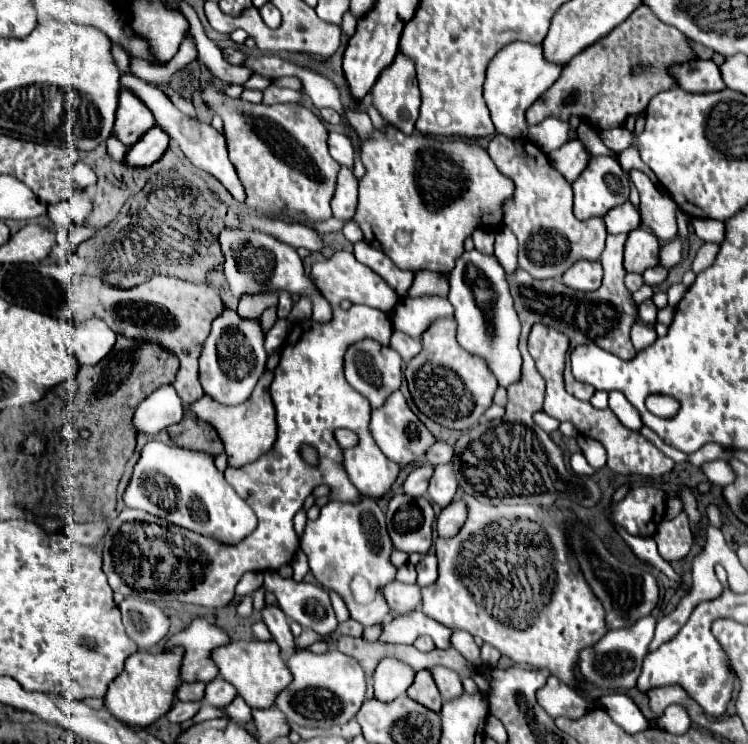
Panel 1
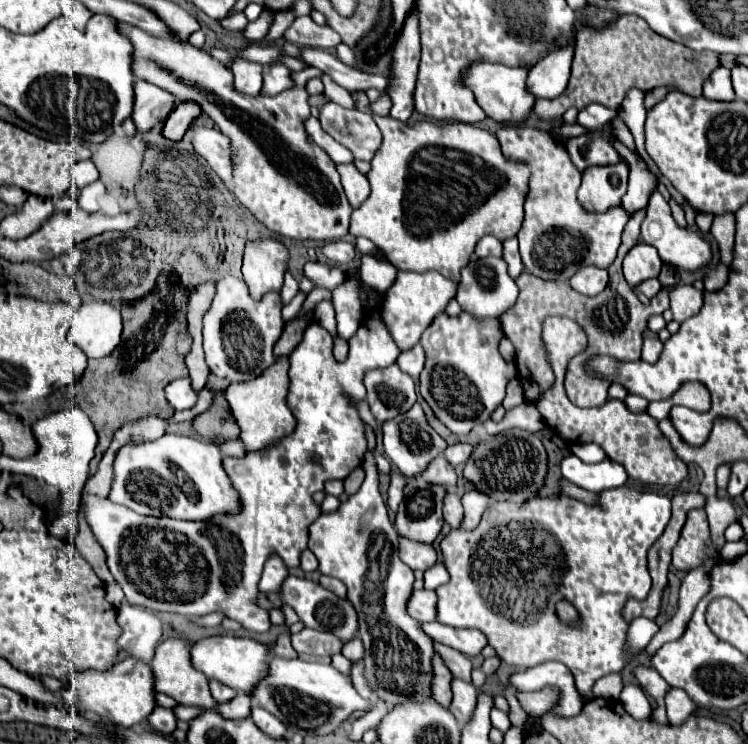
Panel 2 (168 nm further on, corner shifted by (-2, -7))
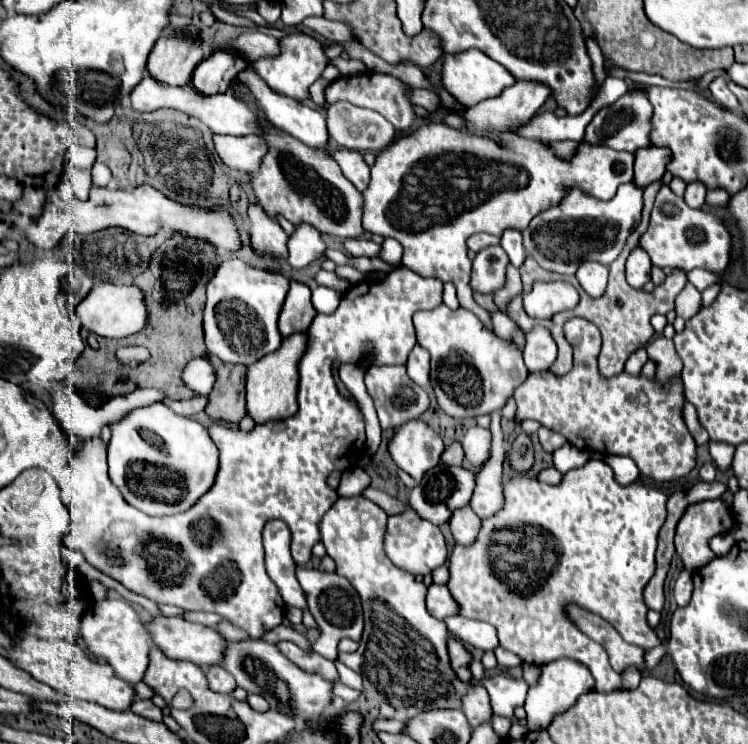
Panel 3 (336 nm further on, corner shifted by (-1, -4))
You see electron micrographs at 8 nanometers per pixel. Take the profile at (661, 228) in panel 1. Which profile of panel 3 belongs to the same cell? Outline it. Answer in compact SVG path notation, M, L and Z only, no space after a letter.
M662 186L656 196L650 226L646 234L640 238L640 246L648 252L652 264L660 268L670 266L684 272L690 272L694 268L704 268L710 272L722 272L726 270L730 260L732 234L720 216L706 210L690 208L684 202L684 198L676 196L670 190L670 186Z

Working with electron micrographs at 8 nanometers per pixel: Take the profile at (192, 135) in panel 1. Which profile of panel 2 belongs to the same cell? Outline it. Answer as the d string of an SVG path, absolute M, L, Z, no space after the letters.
M191 123L191 143L197 155L201 155L209 167L223 179L223 183L231 183L231 155L229 155L229 139L215 131L213 127L201 127Z

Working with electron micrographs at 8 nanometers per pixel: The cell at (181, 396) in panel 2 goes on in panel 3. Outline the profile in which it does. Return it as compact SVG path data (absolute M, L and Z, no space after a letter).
M202 356L202 358L194 358L186 366L182 380L186 380L186 386L194 388L194 392L198 392L200 396L208 396L210 388L216 382L216 372L214 372L214 366L210 364L210 360L206 356Z

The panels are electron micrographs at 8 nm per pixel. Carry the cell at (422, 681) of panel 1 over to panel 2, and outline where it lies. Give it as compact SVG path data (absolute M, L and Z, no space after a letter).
M435 655L431 659L433 663L433 681L431 681L431 697L433 701L437 701L443 707L449 707L451 703L451 673L449 669L443 665L443 661L439 659L439 655Z

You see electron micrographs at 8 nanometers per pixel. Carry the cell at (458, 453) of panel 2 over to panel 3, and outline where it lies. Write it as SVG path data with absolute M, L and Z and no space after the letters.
M482 426L468 428L468 432L462 438L462 446L464 446L464 452L466 452L466 460L472 466L482 468L482 464L486 464L488 458L490 458L490 444L492 444L490 430L486 430Z

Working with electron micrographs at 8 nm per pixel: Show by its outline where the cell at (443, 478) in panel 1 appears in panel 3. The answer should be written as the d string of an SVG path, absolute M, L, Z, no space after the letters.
M470 506L454 512L454 516L450 518L450 528L452 528L452 536L456 540L456 544L472 544L480 532L480 518L472 512Z

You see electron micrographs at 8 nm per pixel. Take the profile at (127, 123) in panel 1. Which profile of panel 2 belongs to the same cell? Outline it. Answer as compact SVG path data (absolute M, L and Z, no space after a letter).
M139 79L135 81L135 103L131 119L135 123L137 133L145 133L153 125L163 123L167 115L173 111L173 107L175 107L173 95L151 83L143 83Z

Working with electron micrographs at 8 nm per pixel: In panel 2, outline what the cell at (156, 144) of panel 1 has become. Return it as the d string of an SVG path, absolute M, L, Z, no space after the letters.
M179 103L171 111L171 115L165 119L161 135L169 141L181 141L181 137L185 135L189 123L199 115L201 115L201 109L197 107L197 103Z

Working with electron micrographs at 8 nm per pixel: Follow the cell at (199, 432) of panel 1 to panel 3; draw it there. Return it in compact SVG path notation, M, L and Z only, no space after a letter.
M208 354L216 368L216 384L208 394L206 414L228 422L240 422L246 416L246 366L226 364L218 356Z

